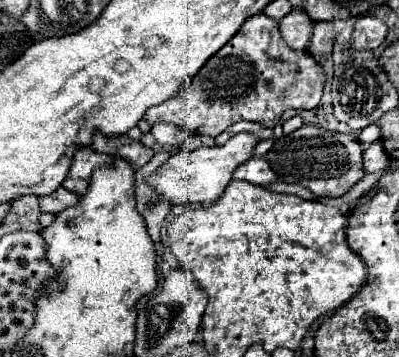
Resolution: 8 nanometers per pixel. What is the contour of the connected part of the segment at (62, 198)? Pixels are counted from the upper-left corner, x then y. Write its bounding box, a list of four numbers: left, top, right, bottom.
[40,187,78,213]

